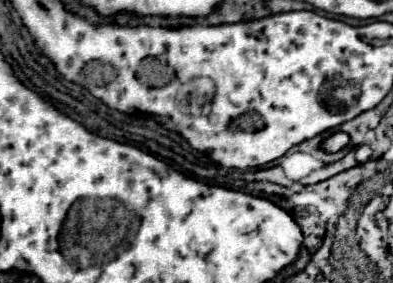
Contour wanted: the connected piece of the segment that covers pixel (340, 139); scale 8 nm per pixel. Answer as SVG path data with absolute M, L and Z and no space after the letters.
M337 131L337 133L329 135L327 139L323 139L319 147L321 147L323 151L327 151L327 153L335 153L335 151L343 149L347 143L349 143L349 135L343 133L343 131Z

